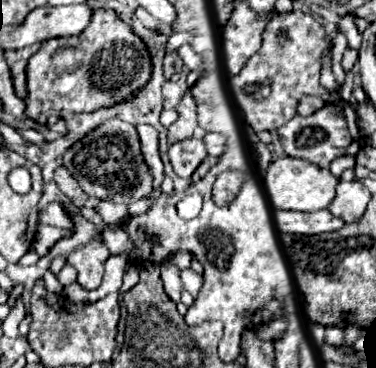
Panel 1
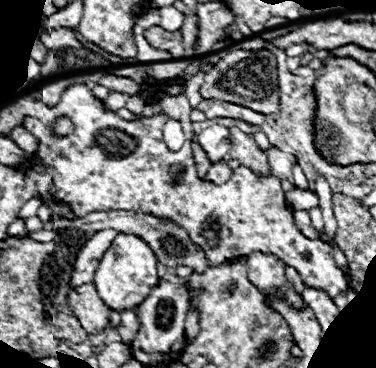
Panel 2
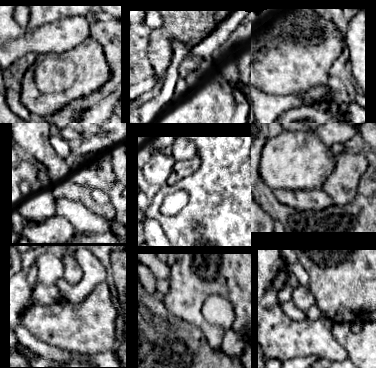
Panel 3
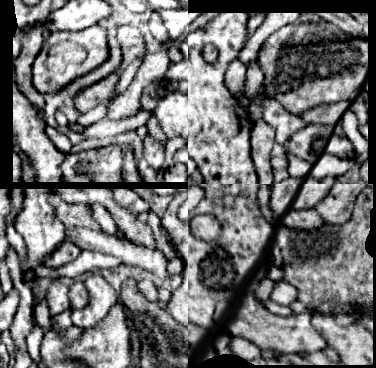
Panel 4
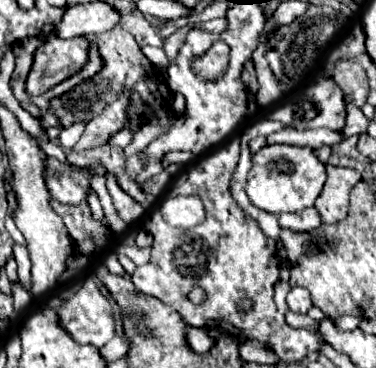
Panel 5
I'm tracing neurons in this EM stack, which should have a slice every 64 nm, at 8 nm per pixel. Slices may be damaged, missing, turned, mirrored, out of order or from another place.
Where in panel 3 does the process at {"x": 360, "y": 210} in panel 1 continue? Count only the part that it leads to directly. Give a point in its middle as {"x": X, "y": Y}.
{"x": 341, "y": 185}

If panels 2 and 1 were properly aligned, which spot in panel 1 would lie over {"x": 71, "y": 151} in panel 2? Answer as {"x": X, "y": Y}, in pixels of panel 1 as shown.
{"x": 248, "y": 289}

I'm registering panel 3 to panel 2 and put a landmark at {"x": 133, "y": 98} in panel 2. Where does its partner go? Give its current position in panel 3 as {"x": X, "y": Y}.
{"x": 156, "y": 258}

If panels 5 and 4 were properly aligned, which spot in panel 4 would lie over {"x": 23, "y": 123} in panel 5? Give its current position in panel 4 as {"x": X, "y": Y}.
{"x": 32, "y": 116}

